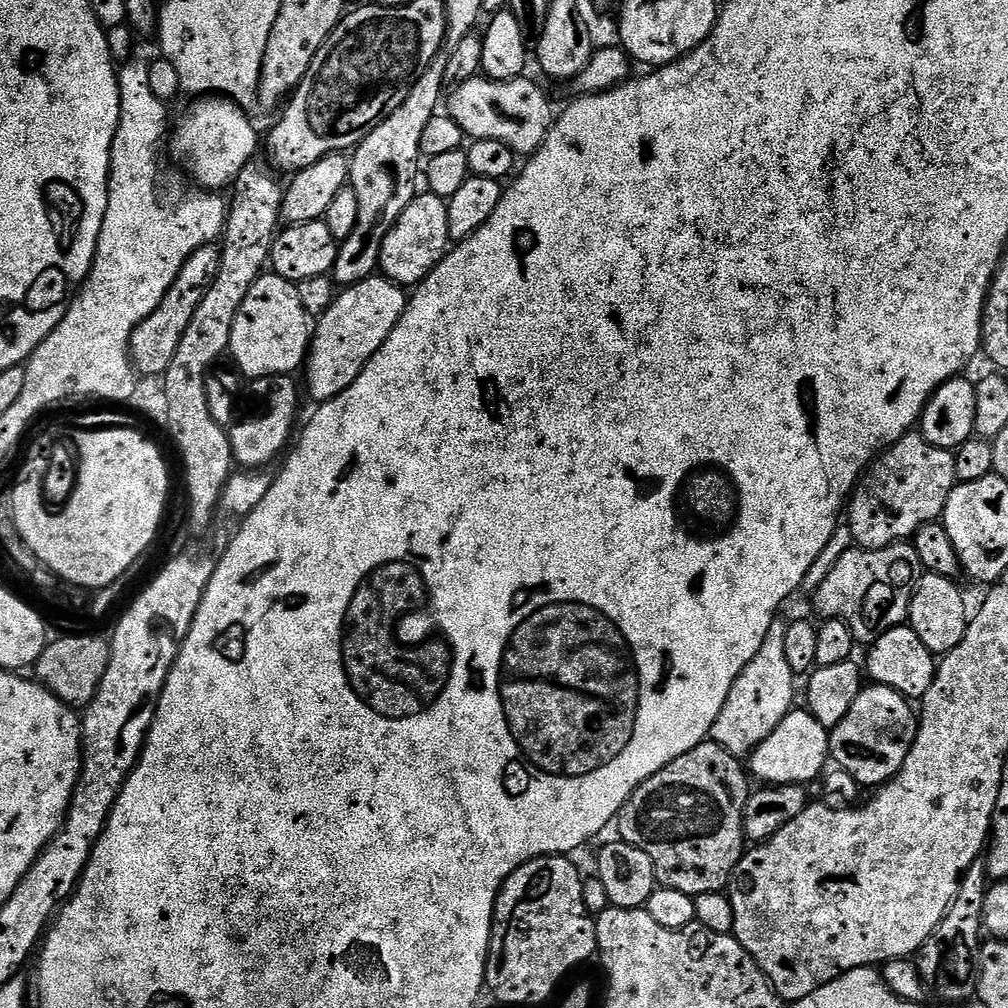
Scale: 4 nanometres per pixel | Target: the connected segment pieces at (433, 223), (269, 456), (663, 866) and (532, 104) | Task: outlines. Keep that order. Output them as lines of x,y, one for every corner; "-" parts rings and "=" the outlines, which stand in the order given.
424,190
412,199
406,210
402,210
398,222
394,222
390,234
386,234
382,242
379,271
387,280
398,285
415,286
438,267
449,251
447,199
=
291,375
261,376
251,381
253,390
264,399
264,413
253,420
231,425
232,459
241,469
263,469
268,466
264,464
270,463
280,451
285,451
284,443
293,439
292,427
296,424
296,407
300,404
300,396
296,393
296,384
292,379
=
705,742
694,746
686,754
674,758
658,774
642,782
624,804
618,817
619,839
646,850
656,867
659,887
682,890
693,898
711,892
724,892
732,871
738,866
746,851
744,835
744,807
750,795
749,777
737,757
731,756
720,744
=
481,74
473,80
457,84
446,100
447,115
452,116
454,122
462,126
465,137
472,140
506,142
506,146
518,154
537,152
554,123
554,111
547,94
528,79
490,80

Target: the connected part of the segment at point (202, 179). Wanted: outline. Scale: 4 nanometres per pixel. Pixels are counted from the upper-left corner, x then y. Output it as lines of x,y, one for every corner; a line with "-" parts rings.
209,94
203,98
191,101
188,113
180,120
180,125
175,125
170,136
172,156
197,180
199,187
204,190
224,190
235,185
238,174
248,164
253,163
256,152
256,128
248,121
248,116
243,107
235,100
219,94

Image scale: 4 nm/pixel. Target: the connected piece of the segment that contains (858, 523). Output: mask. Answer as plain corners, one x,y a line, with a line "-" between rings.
919,431
909,432
898,443
875,457
860,477
846,508
847,527
853,541
861,548
885,548
915,537
923,524
939,521
943,517
946,502
957,483
955,455
949,449
934,446

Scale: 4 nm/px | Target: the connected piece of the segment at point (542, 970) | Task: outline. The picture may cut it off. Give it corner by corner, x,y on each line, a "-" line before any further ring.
567,855
539,856
522,865
500,887
492,921
492,944
488,948
486,988
504,1004
540,1004
552,996
560,979
583,960
597,955
596,922
582,898
585,877

